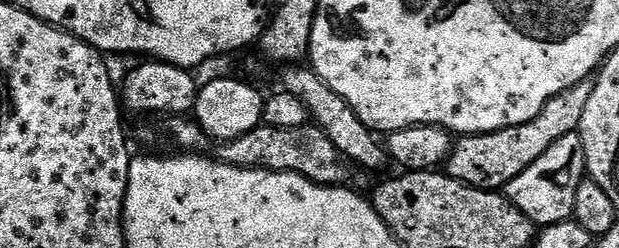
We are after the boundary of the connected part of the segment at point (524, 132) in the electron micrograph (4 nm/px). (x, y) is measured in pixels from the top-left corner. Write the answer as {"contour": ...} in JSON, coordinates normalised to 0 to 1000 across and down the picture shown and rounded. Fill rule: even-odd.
{"contour":[[[948,323],[892,387],[885,419],[853,500],[834,500],[827,516],[814,516],[787,540],[756,540],[742,552],[729,585],[727,625],[717,657],[719,698],[729,718],[743,726],[758,750],[777,766],[809,770],[822,734],[834,726],[847,677],[859,677],[905,548],[929,536],[940,496],[943,435],[950,435],[950,399],[960,367],[960,331]]]}

